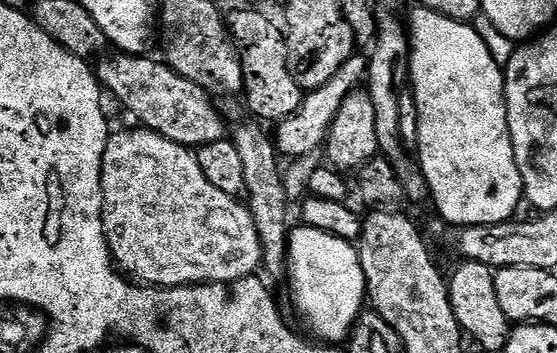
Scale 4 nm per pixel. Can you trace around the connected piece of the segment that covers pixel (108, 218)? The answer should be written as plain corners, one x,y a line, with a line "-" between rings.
143,125
137,128
137,131
109,134
106,153
102,157
100,184
104,194
104,236
108,239
108,247
112,250
115,266
125,276
150,287
189,287
192,283
229,283
247,275
257,274
261,270
264,254
251,210
237,196
222,193
222,189
210,185
210,181
206,181
206,173
202,173
202,165
198,165
195,154
189,148
178,145

